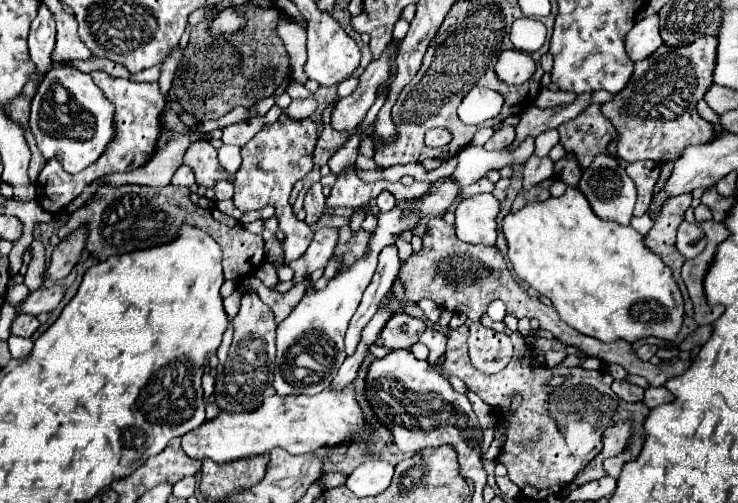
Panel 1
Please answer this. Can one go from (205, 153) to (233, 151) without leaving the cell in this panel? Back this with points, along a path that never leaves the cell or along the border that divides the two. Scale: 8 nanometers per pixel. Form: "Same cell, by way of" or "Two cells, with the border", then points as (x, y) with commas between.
Two cells, with the border (217, 150), (217, 157), (220, 161), (220, 164), (222, 165), (222, 168), (224, 168), (224, 170), (227, 170), (231, 175), (234, 176)

